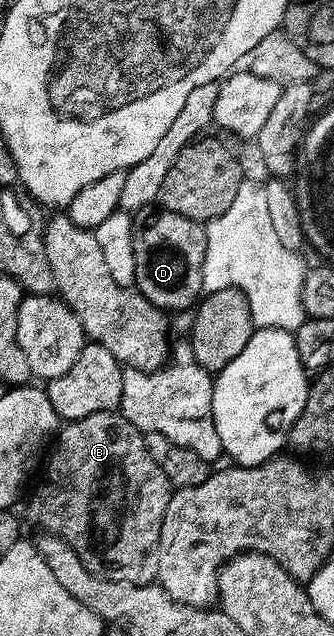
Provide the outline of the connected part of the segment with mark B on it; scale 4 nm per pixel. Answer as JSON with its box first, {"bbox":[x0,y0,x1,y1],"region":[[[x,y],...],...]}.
{"bbox":[30,410,172,587],"region":[[[117,410],[101,411],[100,413],[92,413],[83,419],[69,420],[57,432],[49,455],[45,460],[45,463],[47,462],[46,476],[43,477],[42,484],[35,489],[34,496],[30,499],[31,521],[39,523],[43,532],[58,535],[64,539],[66,544],[76,553],[76,557],[80,557],[80,561],[84,561],[87,569],[99,575],[100,578],[111,579],[117,583],[131,583],[137,587],[153,584],[158,577],[158,542],[160,541],[160,529],[164,525],[164,513],[168,509],[168,501],[172,494],[172,484],[170,478],[160,469],[160,465],[156,465],[156,461],[152,461],[146,448],[145,434],[138,431],[136,425],[132,425],[132,421],[125,419]]]}

